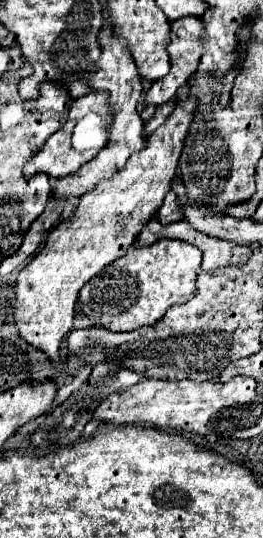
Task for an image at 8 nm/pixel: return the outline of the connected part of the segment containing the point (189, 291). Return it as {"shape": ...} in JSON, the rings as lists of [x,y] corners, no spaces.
{"shape":[[[162,239],[150,247],[132,247],[80,289],[80,307],[88,319],[110,331],[134,331],[142,325],[154,325],[170,307],[182,305],[196,295],[194,283],[200,261],[202,253],[182,241]]]}

